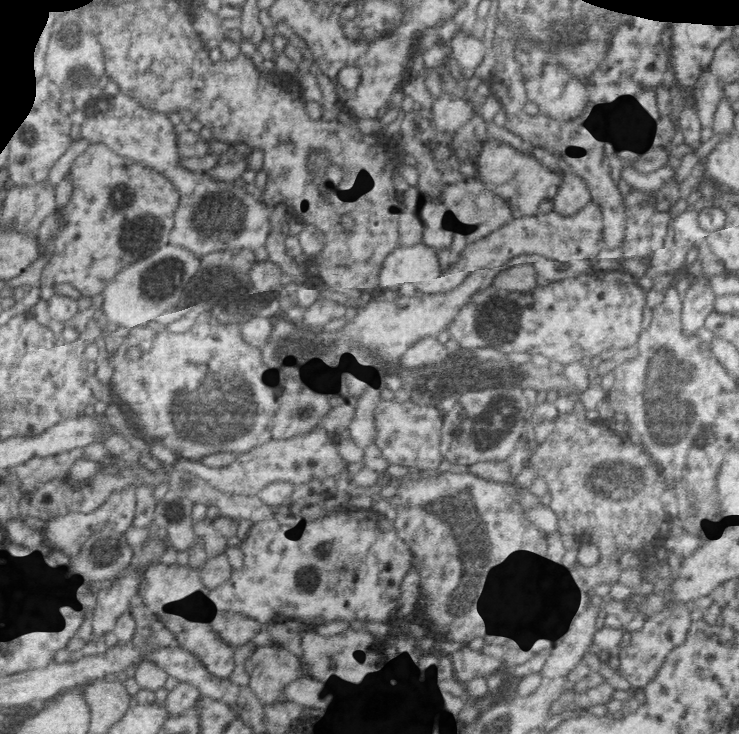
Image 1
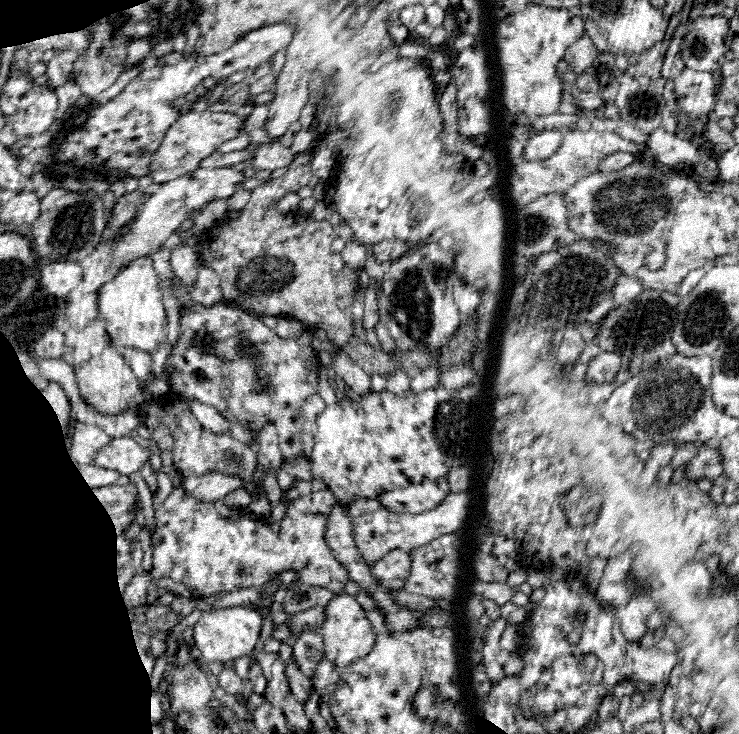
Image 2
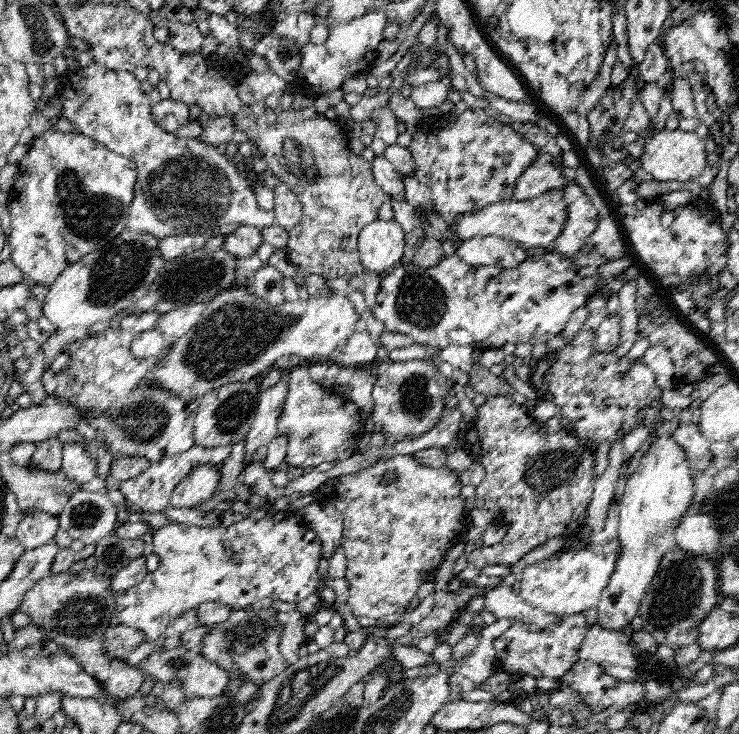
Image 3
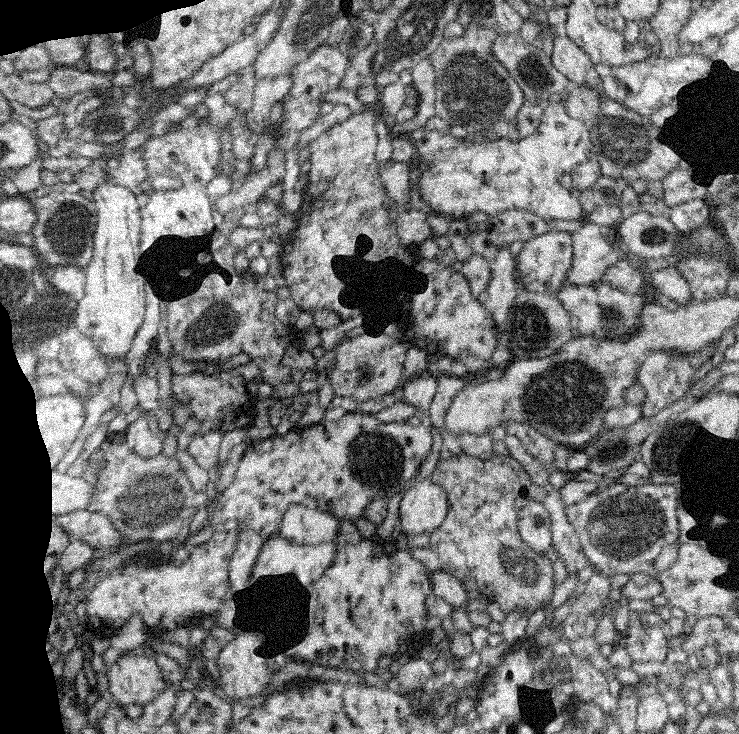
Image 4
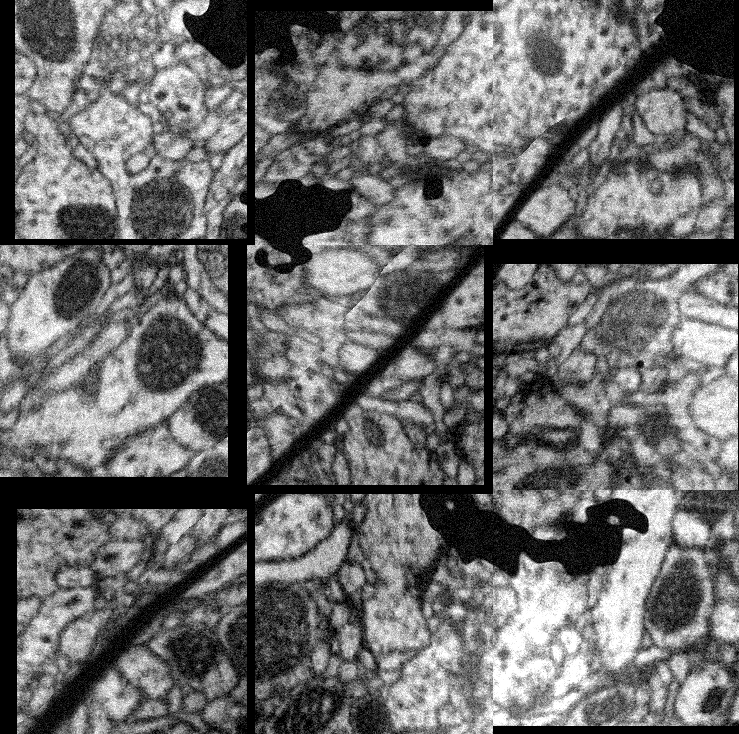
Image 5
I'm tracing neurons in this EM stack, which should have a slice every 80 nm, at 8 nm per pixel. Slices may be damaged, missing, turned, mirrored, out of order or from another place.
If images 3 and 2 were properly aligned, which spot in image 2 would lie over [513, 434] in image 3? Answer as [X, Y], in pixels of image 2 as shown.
[310, 296]

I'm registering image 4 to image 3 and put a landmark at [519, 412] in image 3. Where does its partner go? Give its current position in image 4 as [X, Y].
[263, 374]

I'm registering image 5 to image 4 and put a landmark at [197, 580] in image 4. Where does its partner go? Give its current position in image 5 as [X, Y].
[605, 207]

